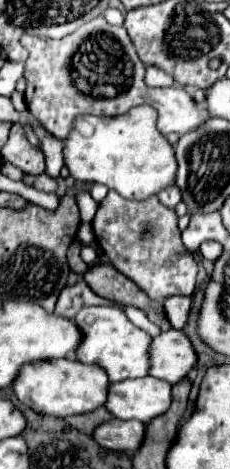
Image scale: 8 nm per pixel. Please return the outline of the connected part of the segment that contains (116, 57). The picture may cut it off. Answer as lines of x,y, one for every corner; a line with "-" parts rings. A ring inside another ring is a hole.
103,16
89,20
61,40
23,36
21,42
29,50
23,72
23,78
27,80
25,104
57,138
67,136
79,114
119,116
139,104
149,104
157,110
157,128
161,134
183,134
187,128
195,128
195,124
203,124
203,120
209,118
207,110
201,110
183,88
147,86
143,82
143,62
139,60
127,30
123,26
111,26

